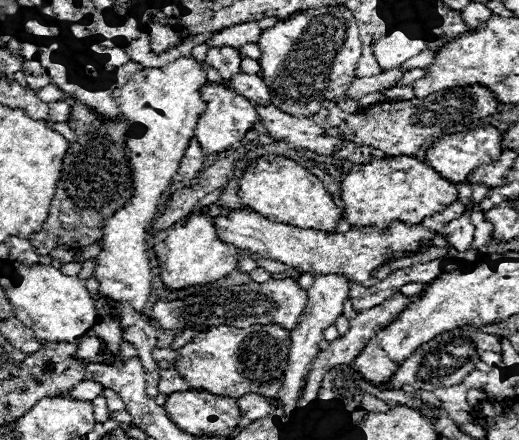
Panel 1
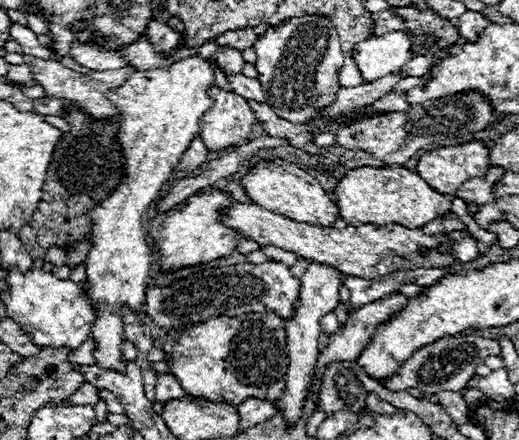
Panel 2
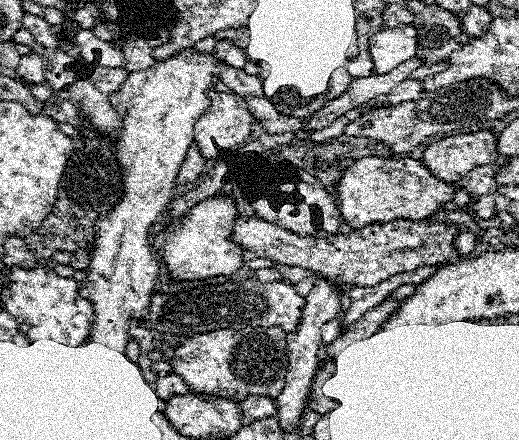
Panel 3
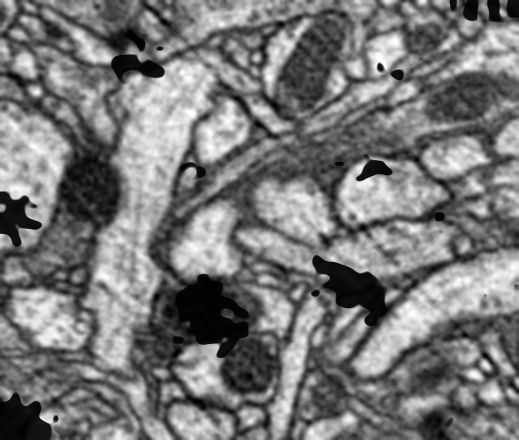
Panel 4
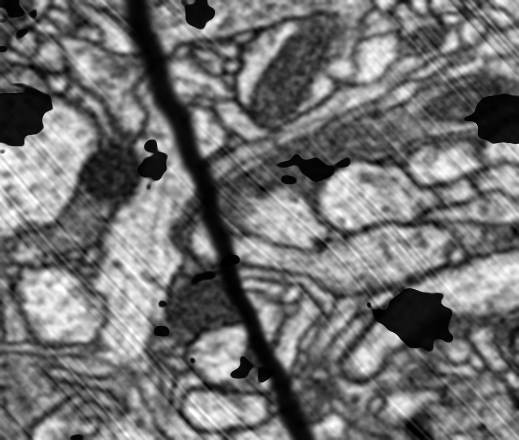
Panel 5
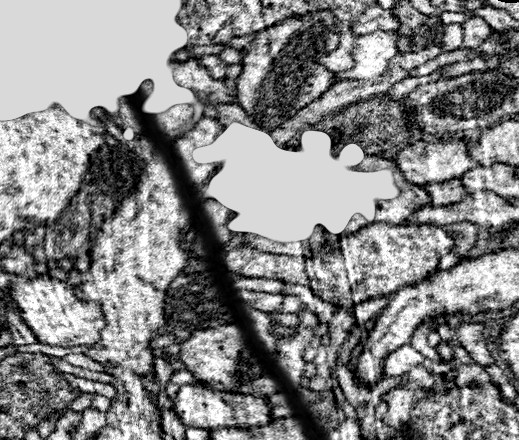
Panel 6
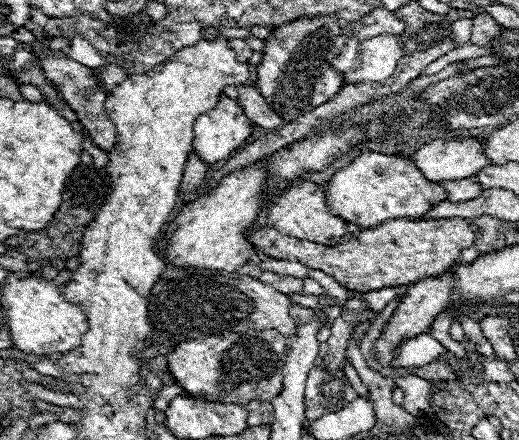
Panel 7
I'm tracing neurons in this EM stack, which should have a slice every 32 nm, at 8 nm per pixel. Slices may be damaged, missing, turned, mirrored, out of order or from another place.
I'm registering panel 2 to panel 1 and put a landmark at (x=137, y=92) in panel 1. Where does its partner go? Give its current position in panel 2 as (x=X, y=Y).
(x=138, y=90)

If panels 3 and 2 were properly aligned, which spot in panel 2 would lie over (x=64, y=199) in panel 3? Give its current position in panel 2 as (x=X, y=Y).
(x=55, y=183)

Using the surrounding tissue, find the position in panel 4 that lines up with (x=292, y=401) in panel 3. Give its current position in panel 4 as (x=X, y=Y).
(x=282, y=408)

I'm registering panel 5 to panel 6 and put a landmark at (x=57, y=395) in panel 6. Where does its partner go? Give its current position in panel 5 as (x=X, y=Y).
(x=36, y=401)

